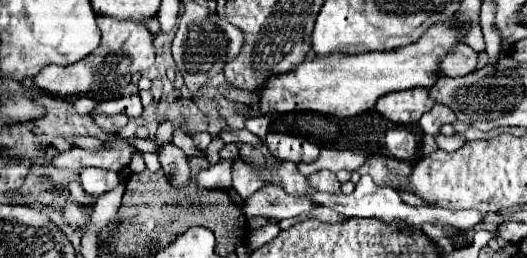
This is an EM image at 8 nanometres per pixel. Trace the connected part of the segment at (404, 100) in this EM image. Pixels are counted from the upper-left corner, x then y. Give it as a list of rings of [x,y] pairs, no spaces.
[[[414,87],[414,89],[404,89],[404,91],[394,91],[386,93],[378,99],[376,109],[390,121],[394,123],[418,123],[418,119],[430,111],[434,101],[428,95],[426,87]]]

